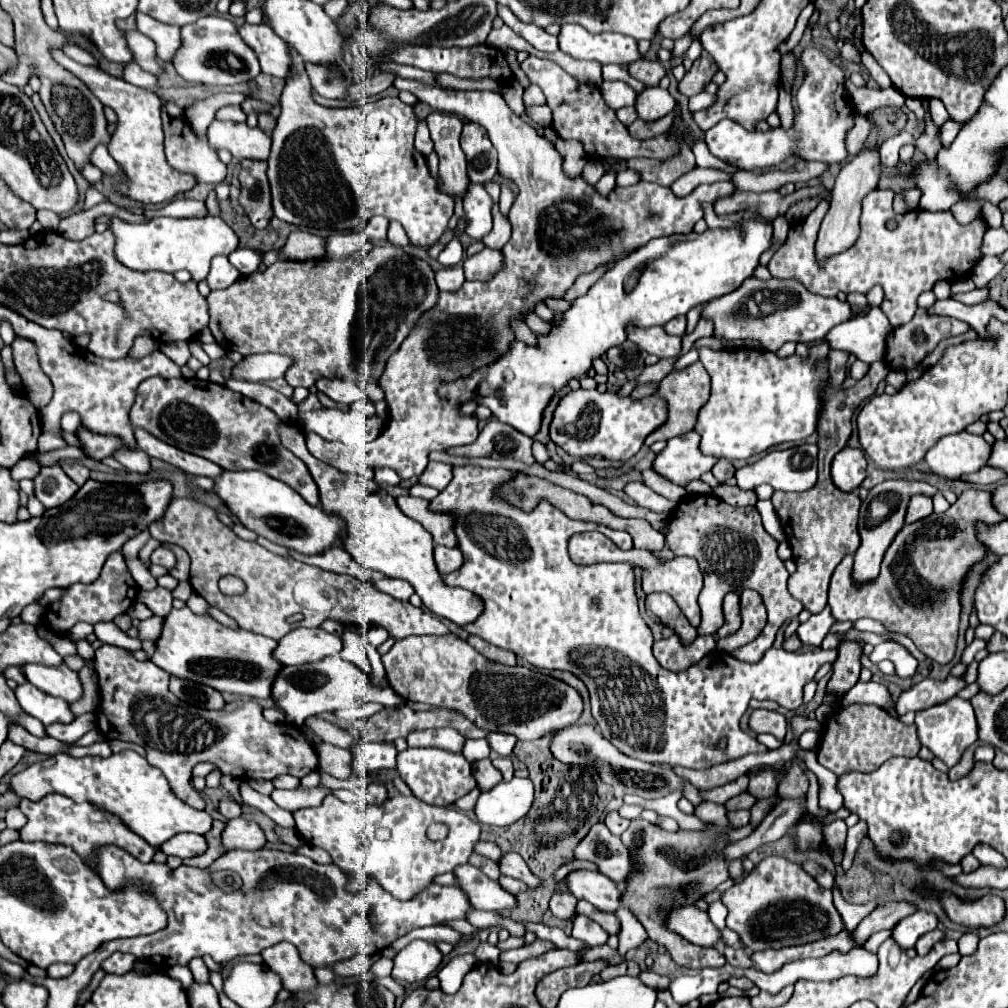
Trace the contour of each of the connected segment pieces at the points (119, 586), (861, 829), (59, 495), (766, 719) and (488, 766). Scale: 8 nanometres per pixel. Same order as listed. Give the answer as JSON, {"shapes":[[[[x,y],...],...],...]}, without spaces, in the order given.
{"shapes":[[[[119,552],[111,554],[103,566],[101,578],[97,578],[93,584],[73,584],[69,586],[69,590],[65,590],[63,598],[59,602],[55,602],[53,606],[49,606],[49,610],[45,612],[45,619],[41,622],[47,626],[49,630],[56,634],[65,634],[77,622],[109,622],[113,620],[117,614],[127,612],[133,606],[135,600],[135,586],[133,586],[133,578],[125,566],[125,560]]],[[[859,820],[853,828],[849,828],[849,834],[847,834],[847,844],[845,844],[845,858],[841,862],[841,868],[847,872],[853,864],[853,856],[855,856],[855,850],[859,846],[859,842],[867,836],[867,826],[863,824],[863,820]]],[[[59,464],[43,466],[41,472],[33,478],[33,484],[35,484],[35,496],[45,508],[61,506],[79,490],[79,486],[63,472]]],[[[753,710],[749,716],[749,728],[755,734],[773,734],[777,740],[783,740],[787,734],[787,718],[771,710]]],[[[489,758],[473,764],[473,776],[475,776],[475,780],[483,792],[501,782],[501,772],[491,764]]]]}

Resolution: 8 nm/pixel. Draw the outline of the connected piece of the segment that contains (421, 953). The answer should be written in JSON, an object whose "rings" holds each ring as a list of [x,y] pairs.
{"rings":[[[413,940],[393,958],[393,972],[395,980],[403,982],[419,982],[425,980],[443,960],[443,954],[433,942],[427,940]]]}

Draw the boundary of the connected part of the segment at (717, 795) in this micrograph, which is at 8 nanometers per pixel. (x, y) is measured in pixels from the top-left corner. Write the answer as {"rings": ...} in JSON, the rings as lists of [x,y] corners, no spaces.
{"rings":[[[746,775],[740,776],[737,780],[727,783],[711,790],[701,790],[702,798],[707,802],[724,804],[729,799],[745,792],[748,788],[749,779]]]}

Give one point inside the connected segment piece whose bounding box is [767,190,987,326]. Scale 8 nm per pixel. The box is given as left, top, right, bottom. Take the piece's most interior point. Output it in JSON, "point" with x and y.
{"point":[926,246]}

